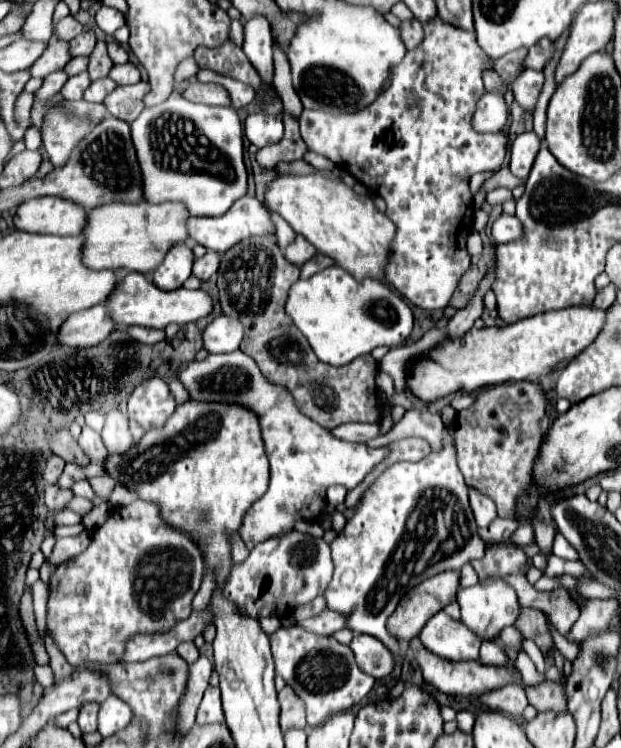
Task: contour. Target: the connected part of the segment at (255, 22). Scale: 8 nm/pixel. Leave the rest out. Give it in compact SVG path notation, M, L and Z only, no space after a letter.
M254 16L244 24L244 54L260 72L264 84L272 82L272 30L270 22L264 16Z

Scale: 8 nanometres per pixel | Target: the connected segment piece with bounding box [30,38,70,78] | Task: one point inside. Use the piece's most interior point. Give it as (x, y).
(55, 58)

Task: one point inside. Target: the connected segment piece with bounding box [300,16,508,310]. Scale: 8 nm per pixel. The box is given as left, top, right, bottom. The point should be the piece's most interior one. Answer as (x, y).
(414, 146)

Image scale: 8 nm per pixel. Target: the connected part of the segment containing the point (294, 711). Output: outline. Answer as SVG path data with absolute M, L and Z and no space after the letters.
M286 686L284 690L278 692L278 702L280 702L282 732L288 732L290 728L304 728L306 726L304 704L300 698L296 698L296 694L290 686Z

